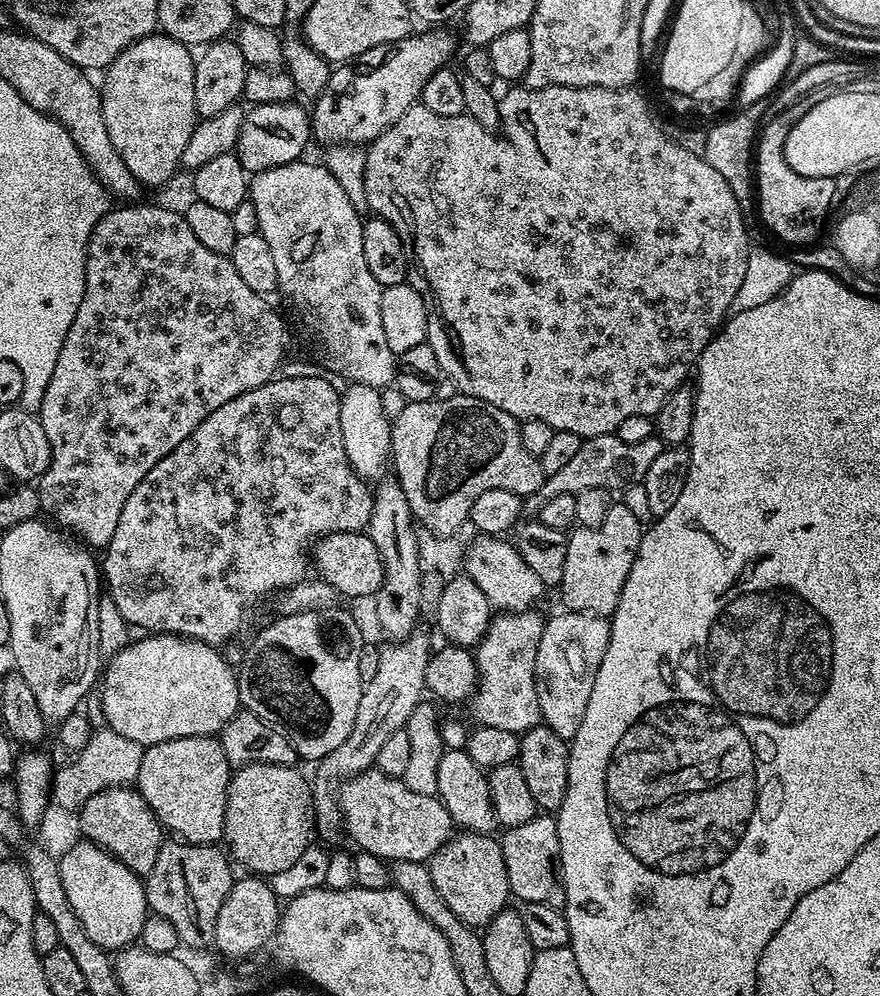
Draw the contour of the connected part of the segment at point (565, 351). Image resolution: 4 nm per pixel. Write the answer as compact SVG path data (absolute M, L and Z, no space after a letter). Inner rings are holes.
M551 84L551 85L550 85L550 86L546 86L546 87L545 87L545 88L526 88L526 87L523 87L523 86L512 86L512 87L509 87L509 88L512 88L512 89L510 89L510 90L509 90L509 92L508 92L508 93L506 93L506 94L505 94L505 96L504 96L504 97L503 97L503 96L502 96L502 95L501 95L501 96L500 96L500 97L499 97L499 100L498 100L498 116L499 116L499 119L500 119L500 120L501 120L501 121L502 121L502 128L503 128L503 124L504 124L504 132L505 132L505 134L506 134L506 135L508 135L508 140L507 140L507 138L506 138L506 137L504 137L504 136L495 136L495 135L496 135L496 134L497 134L497 133L496 133L496 132L495 132L495 131L492 131L492 130L489 130L489 129L486 129L486 128L484 128L484 127L483 127L483 126L481 126L481 124L480 124L480 123L478 123L478 122L477 122L477 120L474 120L474 119L472 119L472 117L471 117L471 116L469 116L469 115L467 115L467 114L461 114L461 115L459 115L459 116L439 116L439 115L438 115L438 114L434 114L434 110L426 110L426 106L425 106L425 105L424 105L424 104L421 104L421 103L419 103L419 102L417 102L417 103L415 103L415 104L413 104L413 106L412 106L412 108L411 108L411 109L410 109L410 110L406 110L406 114L402 114L402 118L398 118L398 122L394 122L394 123L393 123L393 124L391 124L391 126L389 126L389 128L387 128L387 129L386 129L386 130L385 130L385 132L383 132L383 133L382 133L382 135L381 135L381 136L380 136L380 137L378 137L378 139L376 139L376 140L374 140L374 141L372 141L372 143L371 143L371 144L369 144L369 145L367 145L367 148L366 148L366 151L365 151L365 188L366 188L366 198L367 198L367 199L368 199L368 204L376 204L376 208L380 208L380 209L381 209L381 210L383 210L383 211L385 211L385 212L386 212L386 211L387 211L387 209L391 209L391 212L392 212L392 208L393 208L393 212L392 212L392 216L393 216L393 217L392 217L392 216L391 216L391 219L392 219L392 220L393 220L393 221L395 221L395 223L396 223L396 224L397 224L397 225L398 225L398 231L399 231L399 234L400 234L400 236L401 236L401 237L404 237L404 238L407 238L407 236L410 236L410 235L412 235L412 234L414 234L414 246L413 246L413 248L412 248L412 254L413 254L413 256L414 256L414 257L415 257L415 258L416 258L416 264L417 264L417 266L418 266L418 267L420 267L420 272L421 272L421 274L422 274L422 275L424 275L424 280L425 280L425 282L426 282L426 283L428 283L428 288L429 288L429 290L430 290L430 291L432 291L432 296L433 296L433 298L434 298L434 299L436 299L436 308L437 308L437 309L436 309L436 308L435 308L435 311L436 311L436 312L437 312L437 313L438 313L438 315L439 315L439 317L440 317L440 319L441 319L441 320L443 320L443 322L444 322L444 324L445 324L445 326L446 326L446 327L447 327L447 328L448 328L448 334L449 334L449 336L451 336L451 337L452 337L452 343L453 343L453 344L455 344L455 345L456 345L456 351L457 351L457 352L459 352L459 354L460 354L460 357L461 357L461 358L462 358L462 362L463 362L463 363L464 363L464 365L465 365L465 366L466 366L466 371L468 371L468 372L469 372L469 373L470 373L470 392L471 392L471 395L473 395L473 396L477 396L477 397L478 397L478 398L479 398L479 400L481 400L481 401L482 401L482 402L490 402L490 406L498 406L498 410L506 410L506 414L510 414L510 415L511 415L511 416L512 416L512 417L513 417L513 418L514 418L514 419L515 419L515 420L517 420L517 422L519 422L519 421L521 421L521 420L537 420L537 421L538 421L538 422L546 422L546 426L550 426L550 427L551 427L551 428L552 428L552 430L553 430L553 432L569 432L569 433L570 433L570 434L578 434L578 435L579 435L579 436L581 436L581 438L587 438L587 437L590 437L590 436L610 436L610 435L613 435L613 433L615 433L615 432L616 432L616 431L617 431L617 429L618 429L618 427L619 427L619 426L620 426L620 424L622 424L622 422L624 422L624 420L626 420L626 418L632 418L632 417L634 417L634 416L646 416L646 417L649 417L649 418L652 418L652 417L655 417L655 414L656 414L656 411L658 411L658 410L659 410L659 408L660 408L660 407L661 407L661 406L662 406L662 402L663 402L663 401L664 401L664 400L665 400L665 399L666 399L666 397L667 397L667 396L669 396L669 395L670 395L670 393L672 393L672 391L673 391L673 390L675 390L675 388L679 388L679 387L681 387L681 385L683 385L683 384L684 384L684 383L685 383L685 381L687 381L687 380L684 380L684 379L686 379L686 378L687 378L687 376L688 376L688 379L689 379L689 376L690 376L690 373L691 373L691 372L692 372L692 371L693 371L693 368L694 368L694 365L695 365L695 363L696 363L696 361L697 361L697 360L699 360L699 359L700 359L700 355L701 355L701 354L702 354L702 350L703 350L703 349L704 349L704 347L705 347L705 346L706 346L706 345L708 345L708 343L709 343L709 342L711 342L711 341L712 341L712 338L713 338L713 335L714 335L714 333L715 333L715 332L716 332L716 331L717 331L717 329L719 329L719 328L720 328L720 327L721 327L721 324L722 324L722 321L723 321L723 320L724 320L724 319L725 319L725 317L727 317L727 316L728 316L728 315L729 315L729 312L730 312L730 309L731 309L731 307L732 307L732 303L733 303L733 302L734 302L734 294L738 294L738 286L742 286L742 277L744 277L744 276L745 276L745 275L746 275L746 258L747 258L747 257L748 257L748 250L749 250L749 247L750 247L750 241L748 241L748 228L747 228L747 226L746 226L746 225L744 225L744 220L746 220L746 216L745 216L745 213L743 213L743 212L741 212L741 210L740 210L740 207L739 207L739 206L738 206L738 202L737 202L737 201L736 201L736 199L735 199L735 198L734 198L734 190L730 190L730 186L726 186L726 178L722 178L722 174L718 174L718 170L714 170L714 166L710 166L710 165L709 165L709 164L708 164L708 163L706 163L706 161L704 161L704 157L703 157L703 156L695 156L695 155L694 155L694 154L690 154L690 150L686 150L686 149L685 149L685 148L684 148L684 147L682 147L682 145L681 145L681 144L679 144L679 143L678 143L678 142L677 142L677 141L676 141L676 140L675 140L675 139L672 139L672 140L667 140L667 138L666 138L666 137L664 137L664 132L663 132L663 130L662 130L662 129L660 129L660 128L659 128L659 126L658 126L658 125L656 125L656 124L655 124L655 122L654 122L654 121L652 121L652 116L651 116L651 114L650 114L650 113L648 113L648 104L647 104L647 102L646 102L646 101L644 101L644 100L643 100L643 98L642 98L642 97L640 97L640 96L639 96L639 94L638 94L638 93L636 93L636 92L632 92L632 91L636 91L636 90L633 90L633 89L632 89L632 88L631 88L631 87L627 87L627 88L571 88L571 87L570 87L570 86L562 86L562 85L561 85L561 84ZM554 338L558 338L558 340L564 340L564 346L554 346Z

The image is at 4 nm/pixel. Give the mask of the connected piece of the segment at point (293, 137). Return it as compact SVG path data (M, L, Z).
M297 102L258 104L244 114L242 130L235 146L236 157L249 174L265 172L280 164L293 164L305 154L304 147L313 139L312 121L307 107Z

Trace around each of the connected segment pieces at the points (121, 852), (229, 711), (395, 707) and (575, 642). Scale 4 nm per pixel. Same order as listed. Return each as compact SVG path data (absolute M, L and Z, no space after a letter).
M132 786L114 787L94 794L78 809L80 818L80 835L89 844L105 848L118 862L122 862L141 878L154 870L162 843L162 825L142 794Z
M144 634L141 640L128 644L112 661L107 661L99 685L103 722L124 738L147 746L187 736L216 736L241 711L237 673L219 656L217 649L187 636Z
M416 630L406 637L405 640L388 642L385 643L386 646L383 645L380 648L378 674L374 674L374 678L370 678L364 684L364 693L358 702L358 718L354 718L354 726L350 730L346 742L342 742L342 746L338 746L338 750L334 750L315 765L316 784L314 780L314 787L312 788L314 824L318 832L320 830L324 836L330 835L331 832L340 832L342 828L342 817L337 800L338 785L351 776L356 776L360 772L371 769L378 758L378 749L386 742L386 738L390 738L390 734L394 734L400 728L405 727L410 714L414 714L414 710L422 702L423 696L420 695L425 695L426 692L424 679L426 678L426 666L428 665L430 647L428 648L428 640L421 632L420 630Z
M564 610L561 613L545 623L538 642L534 674L542 723L563 740L572 742L580 732L582 718L586 718L590 690L594 690L594 678L610 642L610 624L605 617L592 616L588 612Z

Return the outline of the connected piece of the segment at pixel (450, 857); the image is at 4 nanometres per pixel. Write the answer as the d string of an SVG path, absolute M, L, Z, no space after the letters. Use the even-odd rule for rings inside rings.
M457 831L433 854L427 865L430 878L434 878L434 890L442 894L442 902L446 902L446 906L450 906L450 910L471 928L483 929L509 903L506 862L502 858L499 839L491 835Z

